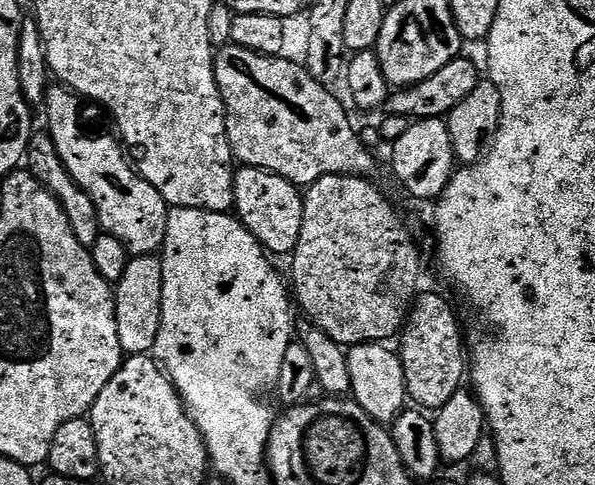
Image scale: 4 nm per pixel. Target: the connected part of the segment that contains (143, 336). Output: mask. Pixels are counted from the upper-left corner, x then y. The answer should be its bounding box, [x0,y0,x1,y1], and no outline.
[115,256,163,355]

